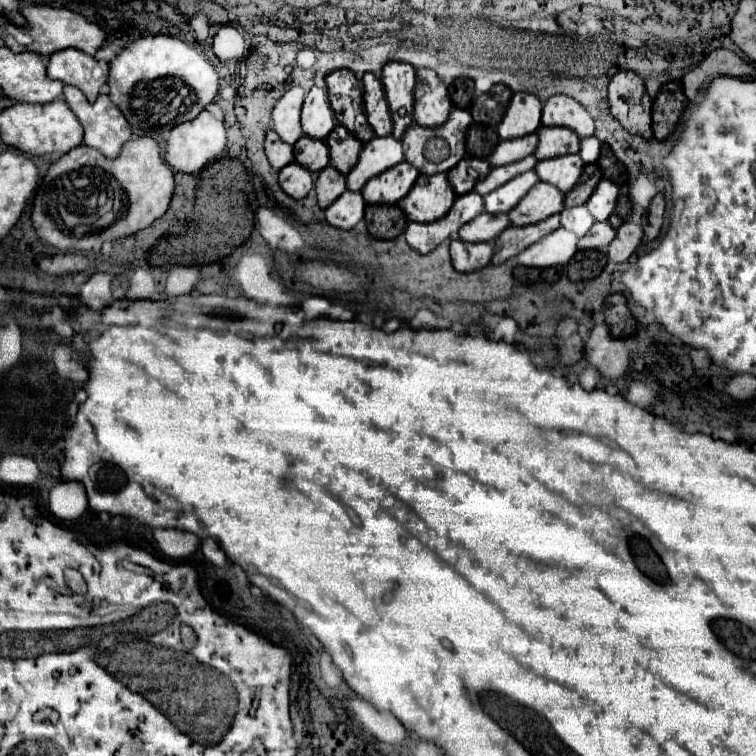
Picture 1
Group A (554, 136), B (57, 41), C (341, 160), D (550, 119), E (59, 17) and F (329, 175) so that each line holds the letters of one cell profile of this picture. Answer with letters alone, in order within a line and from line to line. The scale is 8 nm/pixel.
A
B E
C
D
F

